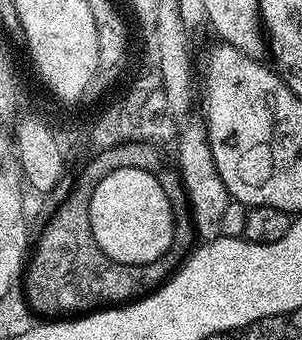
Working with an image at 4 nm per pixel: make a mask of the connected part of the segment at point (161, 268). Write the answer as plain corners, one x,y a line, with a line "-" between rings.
118,145
95,156
88,156
87,166
80,171
79,178
75,181
75,190
56,207
55,214
48,219
47,226
39,237
39,242
36,245
34,242
33,252
25,265
25,296
36,314
44,313
44,318
47,319
63,319
68,315
86,315
92,311
137,301
158,289
192,252
197,232
195,222
191,220
187,188
183,185
182,176
171,169
158,170
157,173
161,187
171,201
171,214
175,224
175,234
165,255
161,255
153,263
122,265
109,259
109,255
101,251
97,239
91,233
91,196
97,183
101,183
105,175
128,168
127,151
127,145

